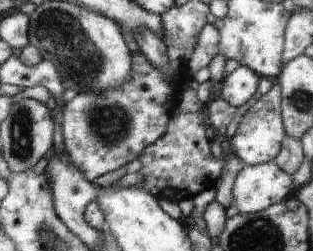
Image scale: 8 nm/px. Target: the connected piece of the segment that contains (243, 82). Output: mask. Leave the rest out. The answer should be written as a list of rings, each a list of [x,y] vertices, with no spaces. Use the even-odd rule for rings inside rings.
[[[236,67],[230,74],[225,74],[219,85],[219,94],[232,107],[244,105],[256,93],[260,77],[249,67]]]

